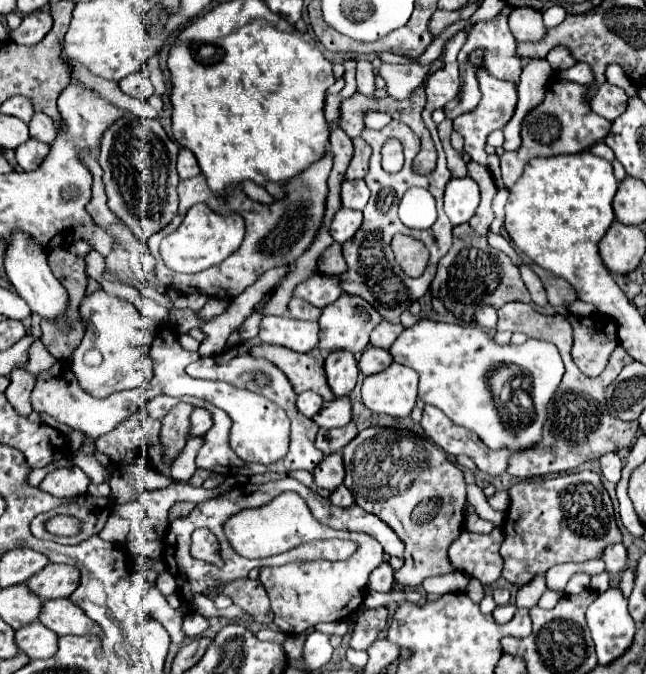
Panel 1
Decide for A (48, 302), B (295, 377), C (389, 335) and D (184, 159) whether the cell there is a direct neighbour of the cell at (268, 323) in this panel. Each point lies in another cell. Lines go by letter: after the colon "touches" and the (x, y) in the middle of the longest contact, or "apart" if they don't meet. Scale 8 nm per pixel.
A: apart
B: touches (288, 348)
C: apart
D: apart

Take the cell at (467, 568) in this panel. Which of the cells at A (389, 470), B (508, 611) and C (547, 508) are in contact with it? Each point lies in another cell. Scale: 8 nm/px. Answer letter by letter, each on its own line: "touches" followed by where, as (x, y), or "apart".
A: touches (449, 547)
B: apart
C: touches (499, 549)

